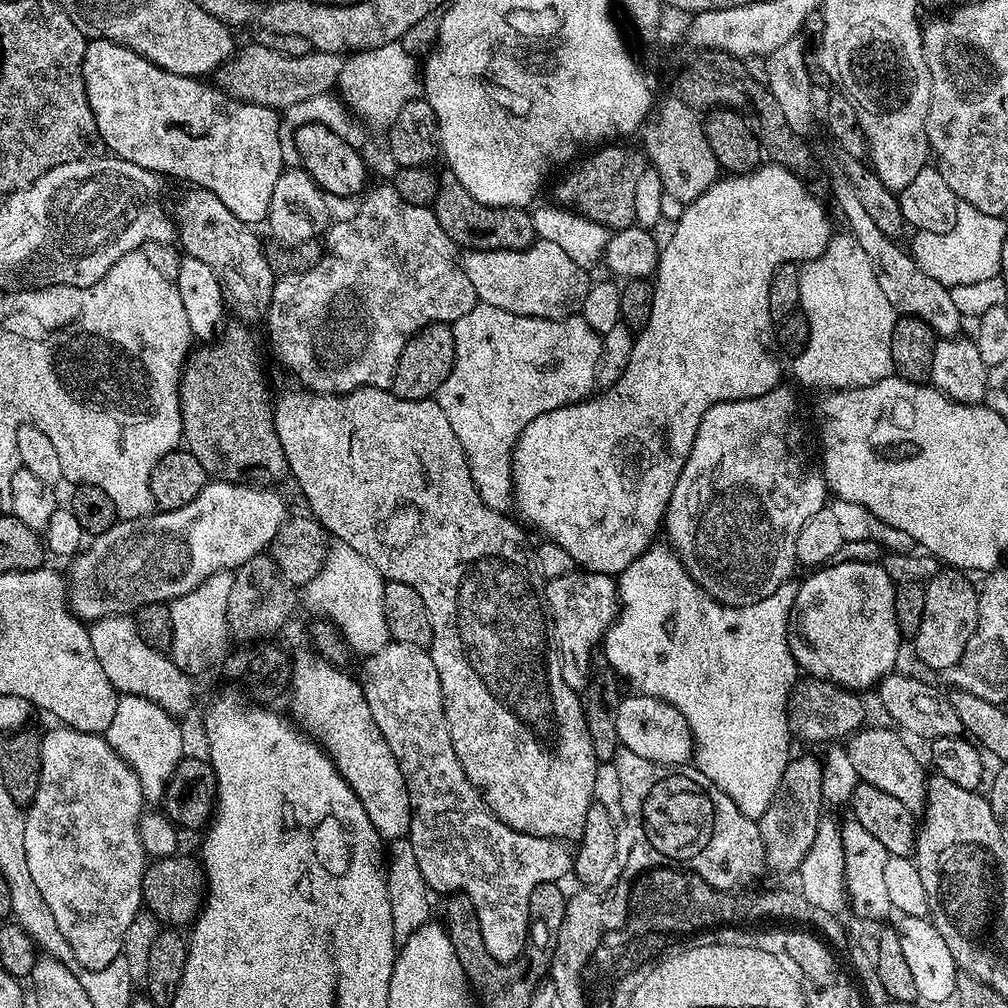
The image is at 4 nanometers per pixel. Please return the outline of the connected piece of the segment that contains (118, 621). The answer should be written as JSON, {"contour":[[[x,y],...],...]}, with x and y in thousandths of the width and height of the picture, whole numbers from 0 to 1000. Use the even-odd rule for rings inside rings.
{"contour":[[[130,610],[106,611],[100,615],[92,615],[87,628],[89,639],[93,641],[93,651],[97,653],[105,673],[109,673],[116,688],[149,692],[176,712],[182,711],[182,706],[189,704],[191,672],[181,666],[170,650],[149,642],[135,624],[135,616]]]}

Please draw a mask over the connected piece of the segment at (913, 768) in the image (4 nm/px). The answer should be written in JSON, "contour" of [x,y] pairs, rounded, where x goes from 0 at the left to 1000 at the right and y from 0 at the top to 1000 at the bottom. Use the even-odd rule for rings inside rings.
{"contour":[[[854,721],[839,734],[839,745],[847,760],[850,771],[863,780],[871,780],[871,784],[879,784],[879,788],[887,788],[895,800],[899,800],[906,808],[912,807],[919,797],[919,765],[909,755],[909,750],[896,738],[894,727],[881,722]]]}

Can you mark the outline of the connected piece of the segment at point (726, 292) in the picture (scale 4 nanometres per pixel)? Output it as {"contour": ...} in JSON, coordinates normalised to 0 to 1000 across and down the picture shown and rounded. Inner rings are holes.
{"contour":[[[758,161],[745,171],[722,173],[711,178],[693,196],[680,202],[679,211],[670,219],[668,226],[671,227],[668,228],[667,235],[660,242],[658,239],[655,246],[655,259],[651,261],[649,271],[645,315],[641,323],[630,330],[625,359],[621,359],[617,375],[613,375],[609,383],[592,388],[582,397],[574,397],[572,401],[563,401],[554,407],[534,411],[534,415],[527,417],[516,428],[508,447],[508,495],[511,507],[516,507],[515,515],[521,521],[529,520],[537,528],[537,533],[556,540],[558,546],[565,550],[568,561],[574,562],[578,566],[614,572],[621,562],[629,558],[629,554],[633,554],[652,539],[654,532],[651,531],[656,531],[665,490],[669,490],[669,482],[673,482],[673,470],[677,470],[677,462],[681,462],[681,454],[688,442],[690,428],[704,402],[713,401],[715,397],[752,395],[775,380],[774,361],[770,358],[771,350],[768,348],[768,319],[764,315],[764,276],[772,264],[812,256],[827,233],[816,204],[806,195],[805,188],[798,183],[801,182],[777,163]]]}

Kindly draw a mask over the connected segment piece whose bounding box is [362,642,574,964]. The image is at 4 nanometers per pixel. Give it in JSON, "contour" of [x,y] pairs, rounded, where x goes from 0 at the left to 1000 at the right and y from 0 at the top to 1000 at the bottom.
{"contour":[[[386,637],[383,642],[368,648],[362,655],[365,656],[361,659],[361,675],[359,674],[361,691],[367,700],[367,708],[371,708],[371,716],[375,720],[375,724],[379,724],[379,728],[383,732],[383,740],[387,740],[387,744],[391,744],[391,752],[395,752],[395,760],[399,764],[399,772],[403,772],[403,784],[407,788],[407,804],[409,805],[407,823],[403,832],[411,839],[411,851],[415,851],[415,863],[419,863],[419,871],[425,876],[425,880],[430,886],[447,887],[458,885],[466,891],[466,895],[470,895],[470,903],[474,907],[474,915],[478,923],[478,935],[482,938],[482,942],[496,956],[507,956],[508,953],[516,949],[520,943],[521,937],[524,935],[524,892],[526,887],[530,887],[530,879],[559,874],[559,869],[563,865],[564,868],[568,864],[568,846],[565,844],[563,836],[549,833],[546,829],[522,827],[502,819],[502,815],[498,815],[484,803],[483,798],[480,797],[479,790],[464,775],[462,764],[458,764],[458,756],[454,756],[454,748],[450,748],[450,736],[446,732],[446,724],[444,723],[442,708],[440,707],[438,677],[435,677],[435,664],[431,662],[429,648],[425,643]]]}

